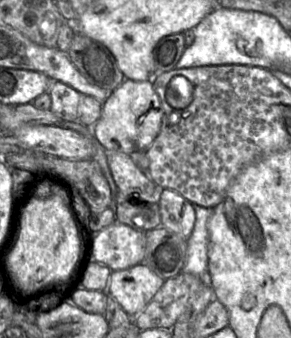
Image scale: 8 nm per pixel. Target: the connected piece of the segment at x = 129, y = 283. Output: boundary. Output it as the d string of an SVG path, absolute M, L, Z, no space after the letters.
M140 263L112 271L106 292L130 317L135 317L150 303L164 282L162 277Z

